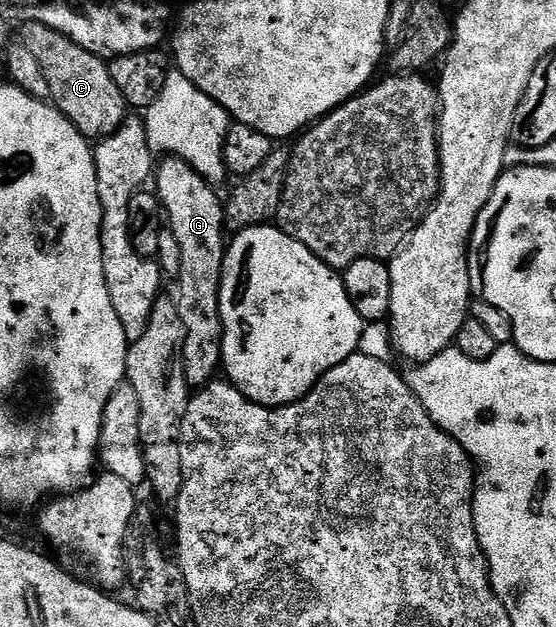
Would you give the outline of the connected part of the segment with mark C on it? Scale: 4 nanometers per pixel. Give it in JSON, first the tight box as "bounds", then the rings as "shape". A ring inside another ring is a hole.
{"bounds":[21,22,128,140],"shape":[[[39,22],[21,23],[21,45],[36,56],[40,69],[48,80],[49,101],[57,106],[76,129],[88,140],[101,140],[117,132],[125,124],[128,107],[120,88],[116,88],[109,65],[99,55],[80,48],[68,36]]]}

